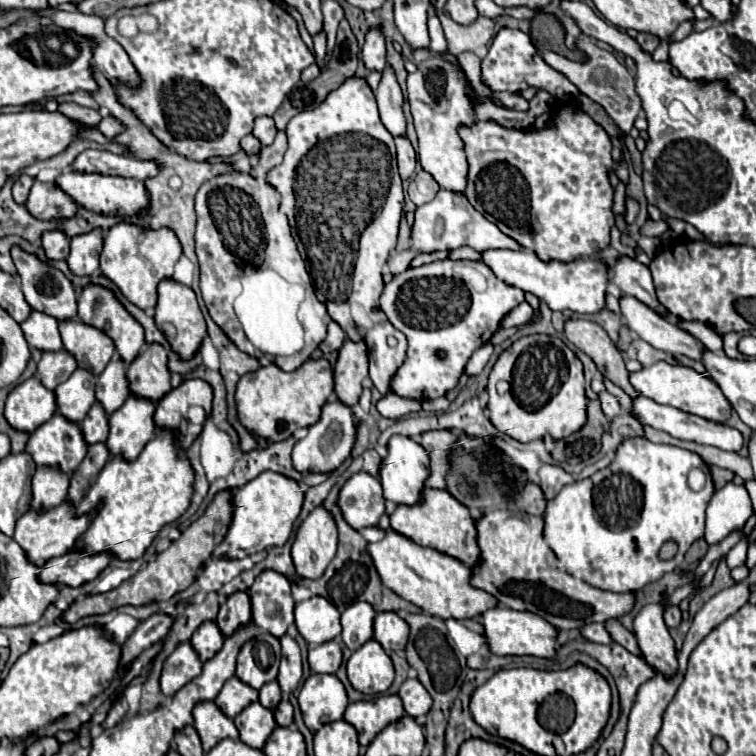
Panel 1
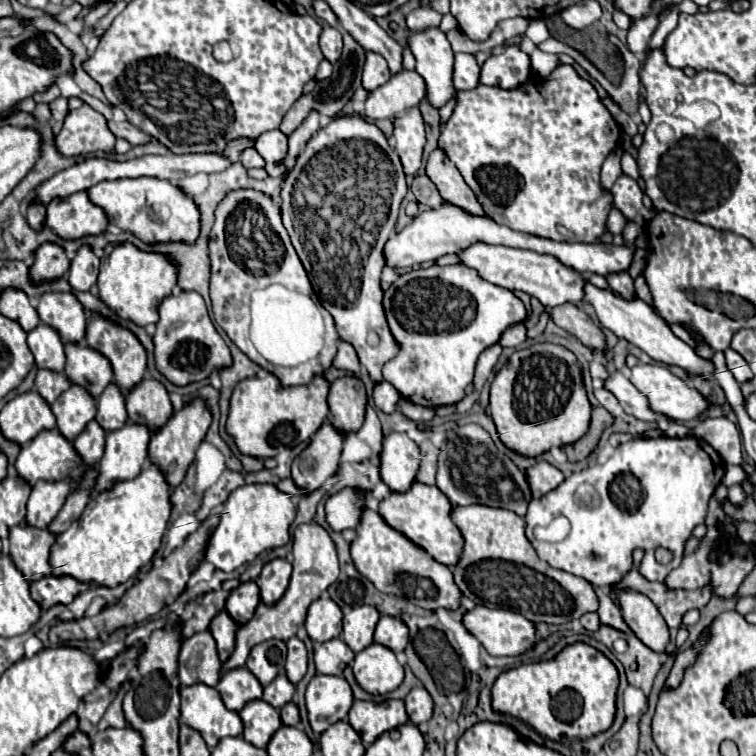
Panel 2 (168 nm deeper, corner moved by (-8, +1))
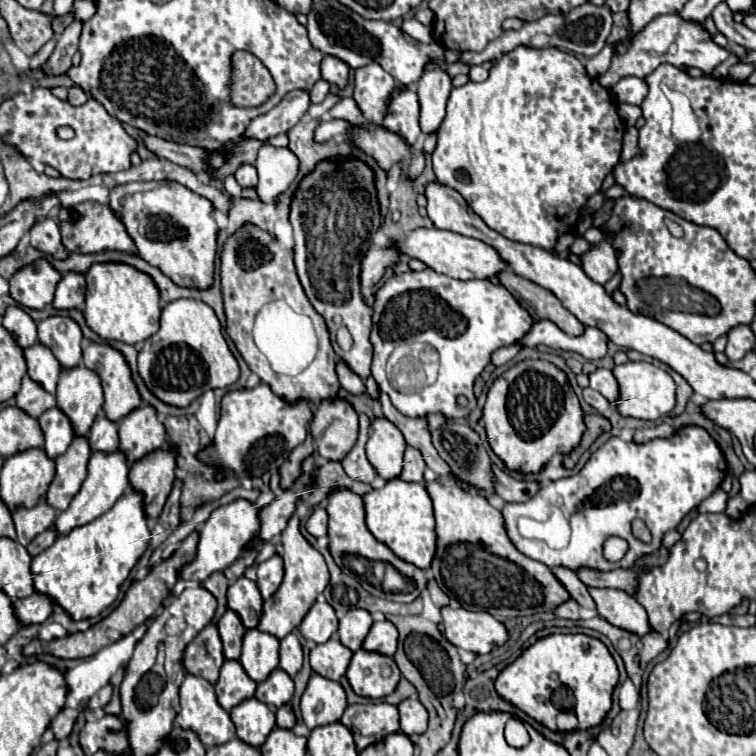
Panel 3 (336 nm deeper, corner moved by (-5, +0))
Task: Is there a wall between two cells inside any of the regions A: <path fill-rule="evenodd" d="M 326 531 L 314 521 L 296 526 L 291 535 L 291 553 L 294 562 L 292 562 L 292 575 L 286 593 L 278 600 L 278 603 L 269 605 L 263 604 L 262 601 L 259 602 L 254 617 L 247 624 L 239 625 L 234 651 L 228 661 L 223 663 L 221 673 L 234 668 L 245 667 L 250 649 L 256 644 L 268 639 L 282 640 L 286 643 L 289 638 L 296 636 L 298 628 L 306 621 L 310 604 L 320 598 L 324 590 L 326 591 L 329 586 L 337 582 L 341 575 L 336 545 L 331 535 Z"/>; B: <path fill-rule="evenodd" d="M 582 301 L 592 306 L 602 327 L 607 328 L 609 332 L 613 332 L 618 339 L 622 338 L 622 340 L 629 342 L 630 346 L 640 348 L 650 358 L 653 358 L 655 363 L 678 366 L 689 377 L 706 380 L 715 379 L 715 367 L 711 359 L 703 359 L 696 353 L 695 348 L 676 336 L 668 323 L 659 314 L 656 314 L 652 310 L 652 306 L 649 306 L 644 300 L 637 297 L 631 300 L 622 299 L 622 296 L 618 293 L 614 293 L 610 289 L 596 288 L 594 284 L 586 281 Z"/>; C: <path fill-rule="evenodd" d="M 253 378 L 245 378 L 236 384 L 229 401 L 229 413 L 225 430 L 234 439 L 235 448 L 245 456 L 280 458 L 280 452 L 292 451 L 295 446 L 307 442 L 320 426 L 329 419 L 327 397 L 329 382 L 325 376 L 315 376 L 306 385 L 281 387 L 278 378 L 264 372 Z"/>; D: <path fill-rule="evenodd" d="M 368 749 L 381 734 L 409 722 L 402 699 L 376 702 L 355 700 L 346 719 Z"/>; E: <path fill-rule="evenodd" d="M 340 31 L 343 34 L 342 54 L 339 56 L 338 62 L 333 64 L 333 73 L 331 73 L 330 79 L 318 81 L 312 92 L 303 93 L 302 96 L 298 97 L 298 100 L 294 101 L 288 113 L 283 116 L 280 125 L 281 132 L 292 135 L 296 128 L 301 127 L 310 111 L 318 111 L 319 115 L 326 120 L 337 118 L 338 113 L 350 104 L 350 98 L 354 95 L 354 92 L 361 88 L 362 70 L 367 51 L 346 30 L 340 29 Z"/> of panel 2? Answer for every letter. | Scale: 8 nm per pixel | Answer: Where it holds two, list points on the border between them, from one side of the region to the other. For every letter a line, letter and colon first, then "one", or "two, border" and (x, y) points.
A: one
B: one
C: one
D: one
E: one

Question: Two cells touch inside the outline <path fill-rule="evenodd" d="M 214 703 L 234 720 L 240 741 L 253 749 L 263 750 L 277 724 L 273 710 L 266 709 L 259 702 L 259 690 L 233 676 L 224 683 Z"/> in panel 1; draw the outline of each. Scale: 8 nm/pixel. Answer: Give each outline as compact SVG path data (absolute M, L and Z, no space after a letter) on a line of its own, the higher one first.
M235 676L224 683L214 700L218 709L230 719L234 719L245 707L255 702L259 702L259 690L250 688Z
M260 702L250 703L234 717L239 732L239 740L253 749L263 747L277 724L273 710L266 709Z

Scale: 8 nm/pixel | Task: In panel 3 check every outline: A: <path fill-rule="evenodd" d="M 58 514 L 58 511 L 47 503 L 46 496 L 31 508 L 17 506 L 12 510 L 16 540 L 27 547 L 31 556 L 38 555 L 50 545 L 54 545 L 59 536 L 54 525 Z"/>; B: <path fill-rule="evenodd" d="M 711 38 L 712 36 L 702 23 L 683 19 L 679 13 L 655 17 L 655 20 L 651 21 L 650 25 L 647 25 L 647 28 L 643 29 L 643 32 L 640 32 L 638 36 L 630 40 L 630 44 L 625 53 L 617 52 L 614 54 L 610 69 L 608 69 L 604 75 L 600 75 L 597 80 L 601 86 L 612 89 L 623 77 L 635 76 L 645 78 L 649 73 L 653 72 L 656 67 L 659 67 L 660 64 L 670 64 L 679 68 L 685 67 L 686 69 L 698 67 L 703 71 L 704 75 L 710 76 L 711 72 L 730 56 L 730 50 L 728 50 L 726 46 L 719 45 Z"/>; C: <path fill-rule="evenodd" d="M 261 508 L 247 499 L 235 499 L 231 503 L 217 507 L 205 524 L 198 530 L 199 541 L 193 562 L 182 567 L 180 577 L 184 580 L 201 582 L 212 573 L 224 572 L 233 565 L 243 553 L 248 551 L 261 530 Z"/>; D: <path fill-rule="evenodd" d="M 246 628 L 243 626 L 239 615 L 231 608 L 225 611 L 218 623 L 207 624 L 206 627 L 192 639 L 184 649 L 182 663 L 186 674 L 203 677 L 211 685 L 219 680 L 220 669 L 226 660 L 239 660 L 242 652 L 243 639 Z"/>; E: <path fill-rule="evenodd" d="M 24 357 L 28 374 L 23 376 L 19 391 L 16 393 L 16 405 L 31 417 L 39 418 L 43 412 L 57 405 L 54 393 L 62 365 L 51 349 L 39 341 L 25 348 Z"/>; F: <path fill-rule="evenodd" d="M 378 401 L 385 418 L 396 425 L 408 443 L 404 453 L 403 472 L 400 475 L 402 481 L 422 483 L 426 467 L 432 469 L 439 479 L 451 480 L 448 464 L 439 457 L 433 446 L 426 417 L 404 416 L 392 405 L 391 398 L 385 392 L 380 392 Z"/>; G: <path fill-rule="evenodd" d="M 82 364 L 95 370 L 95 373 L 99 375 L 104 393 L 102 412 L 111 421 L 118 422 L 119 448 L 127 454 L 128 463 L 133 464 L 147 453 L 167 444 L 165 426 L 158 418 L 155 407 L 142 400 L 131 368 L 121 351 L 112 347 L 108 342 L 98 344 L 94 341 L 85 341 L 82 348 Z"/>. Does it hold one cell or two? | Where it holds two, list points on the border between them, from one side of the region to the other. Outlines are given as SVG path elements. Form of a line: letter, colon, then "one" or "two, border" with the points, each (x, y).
A: two, border (53, 525), (50, 524), (40, 532), (28, 546)
B: one
C: one
D: two, border (216, 624), (222, 646), (222, 655), (225, 660)
E: two, border (27, 374), (40, 384), (53, 394)
F: two, border (408, 446), (414, 446), (420, 452), (427, 466)
G: two, border (144, 402), (130, 411), (117, 421)

